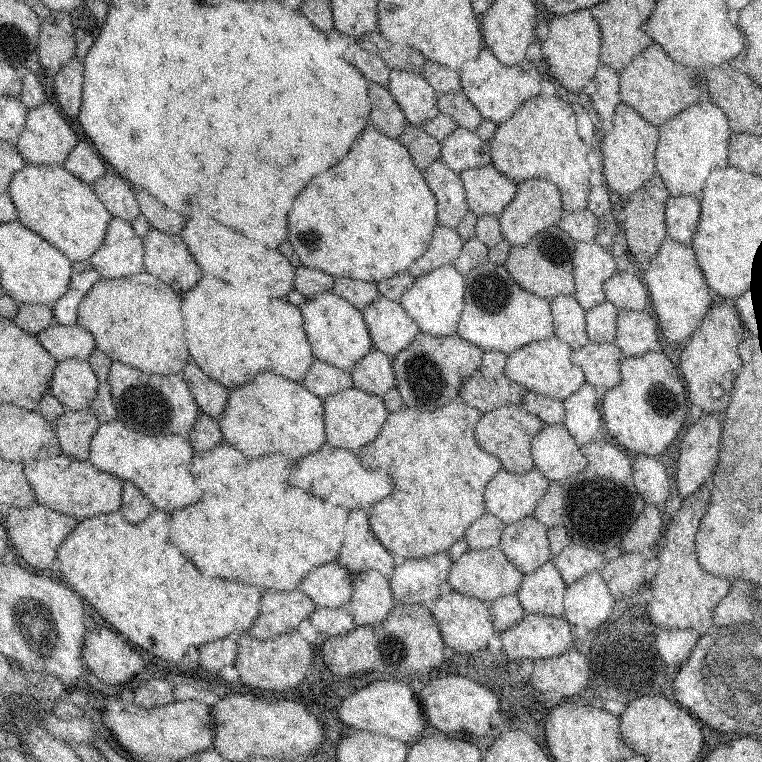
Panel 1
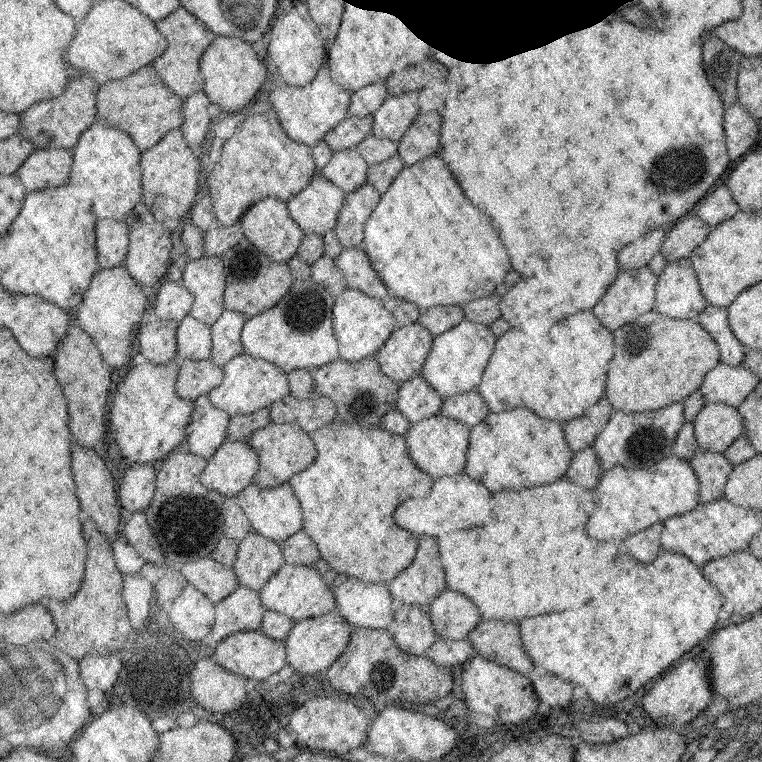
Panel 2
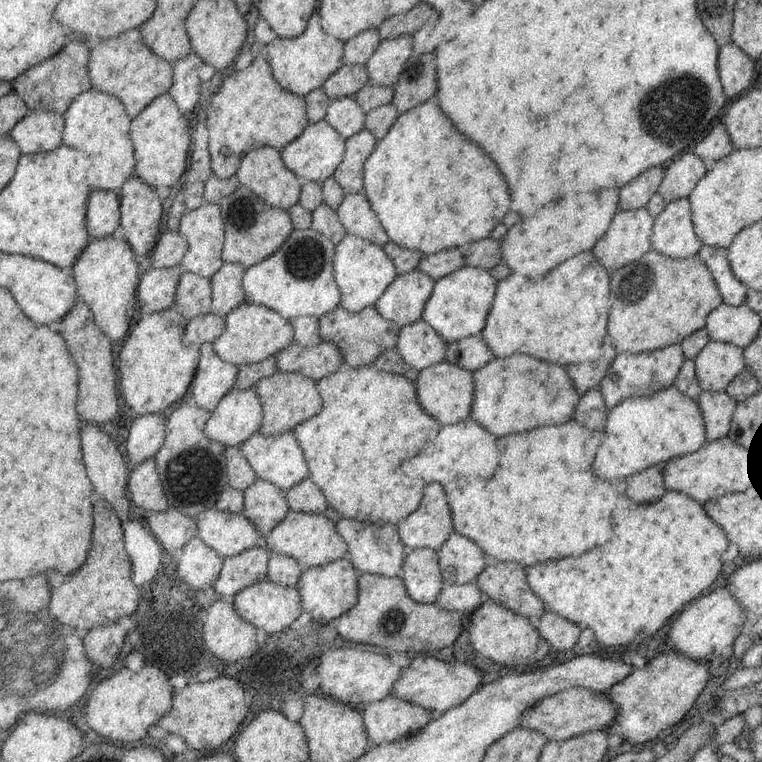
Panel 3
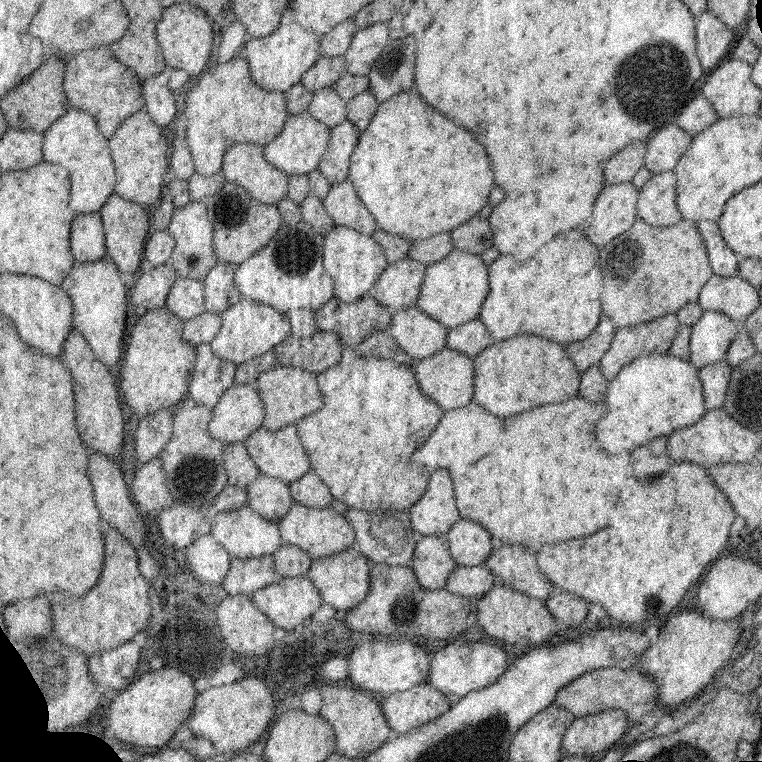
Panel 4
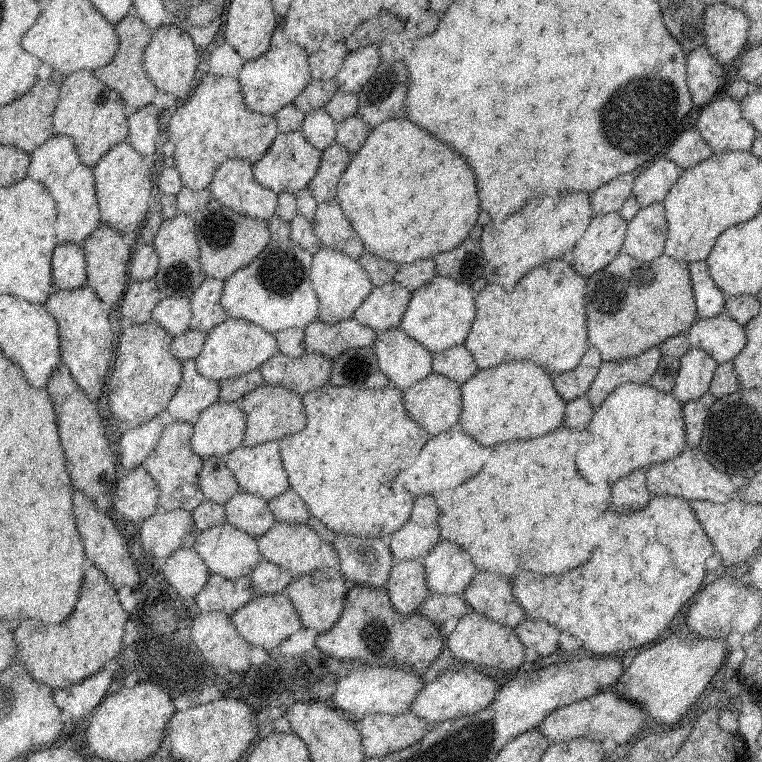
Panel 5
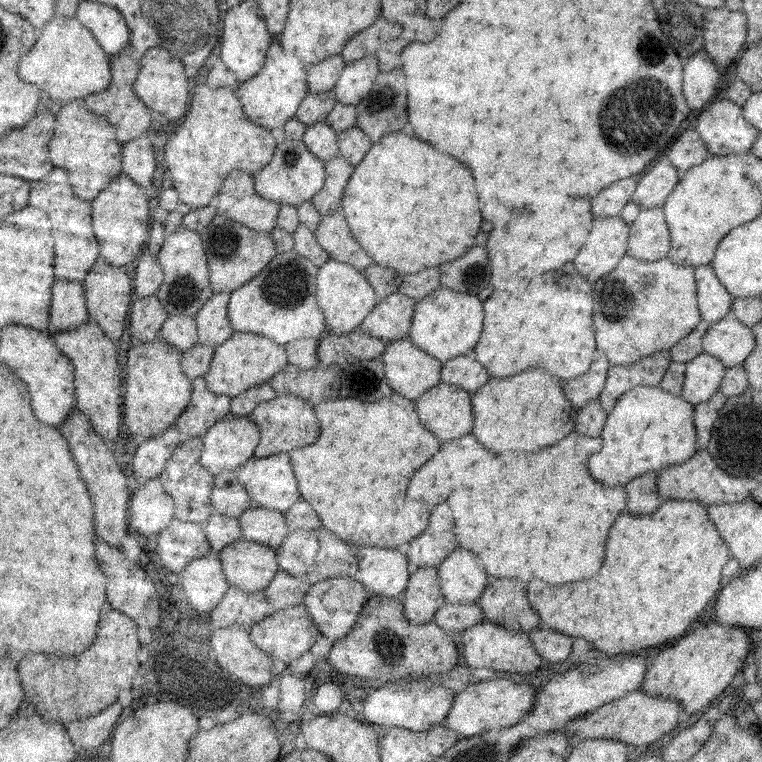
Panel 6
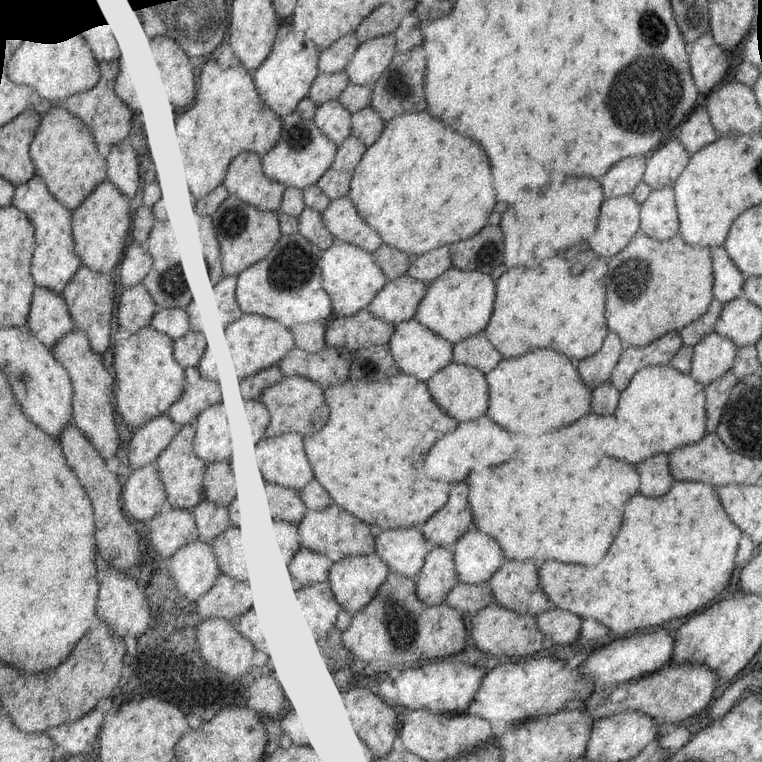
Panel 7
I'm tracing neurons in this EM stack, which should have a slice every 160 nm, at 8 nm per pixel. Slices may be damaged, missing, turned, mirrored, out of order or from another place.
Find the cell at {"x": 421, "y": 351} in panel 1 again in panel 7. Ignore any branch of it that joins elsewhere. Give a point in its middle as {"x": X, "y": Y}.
{"x": 362, "y": 331}

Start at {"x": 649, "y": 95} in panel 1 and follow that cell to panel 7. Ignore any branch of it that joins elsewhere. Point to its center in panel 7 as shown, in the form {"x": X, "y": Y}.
{"x": 66, "y": 154}

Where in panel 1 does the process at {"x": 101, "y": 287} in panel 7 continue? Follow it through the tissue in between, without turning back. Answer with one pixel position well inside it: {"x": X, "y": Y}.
{"x": 644, "y": 227}

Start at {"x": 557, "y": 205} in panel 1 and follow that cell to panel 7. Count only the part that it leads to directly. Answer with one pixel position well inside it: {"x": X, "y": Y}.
{"x": 245, "y": 178}

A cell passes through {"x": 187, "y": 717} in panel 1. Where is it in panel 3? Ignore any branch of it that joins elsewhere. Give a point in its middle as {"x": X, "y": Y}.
{"x": 648, "y": 700}

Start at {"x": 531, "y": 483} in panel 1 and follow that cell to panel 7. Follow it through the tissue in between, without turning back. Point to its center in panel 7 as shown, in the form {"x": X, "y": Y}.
{"x": 282, "y": 461}

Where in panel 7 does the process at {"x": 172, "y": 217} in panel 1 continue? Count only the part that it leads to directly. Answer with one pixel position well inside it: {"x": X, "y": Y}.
{"x": 620, "y": 181}

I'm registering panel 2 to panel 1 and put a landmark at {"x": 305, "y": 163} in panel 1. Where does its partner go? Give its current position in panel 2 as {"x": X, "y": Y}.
{"x": 494, "y": 197}

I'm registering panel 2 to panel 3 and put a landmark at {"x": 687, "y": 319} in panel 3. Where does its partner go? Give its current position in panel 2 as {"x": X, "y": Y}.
{"x": 689, "y": 376}

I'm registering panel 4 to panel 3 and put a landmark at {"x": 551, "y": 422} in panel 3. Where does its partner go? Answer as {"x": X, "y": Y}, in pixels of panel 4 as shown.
{"x": 549, "y": 405}

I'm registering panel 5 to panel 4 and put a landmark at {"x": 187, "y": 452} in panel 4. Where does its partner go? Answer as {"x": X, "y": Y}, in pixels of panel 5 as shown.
{"x": 165, "y": 472}

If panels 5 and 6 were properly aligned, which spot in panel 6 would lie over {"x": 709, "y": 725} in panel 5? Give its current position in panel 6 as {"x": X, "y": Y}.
{"x": 727, "y": 730}

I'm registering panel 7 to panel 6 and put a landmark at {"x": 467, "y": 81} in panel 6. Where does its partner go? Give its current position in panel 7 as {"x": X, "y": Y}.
{"x": 486, "y": 63}

